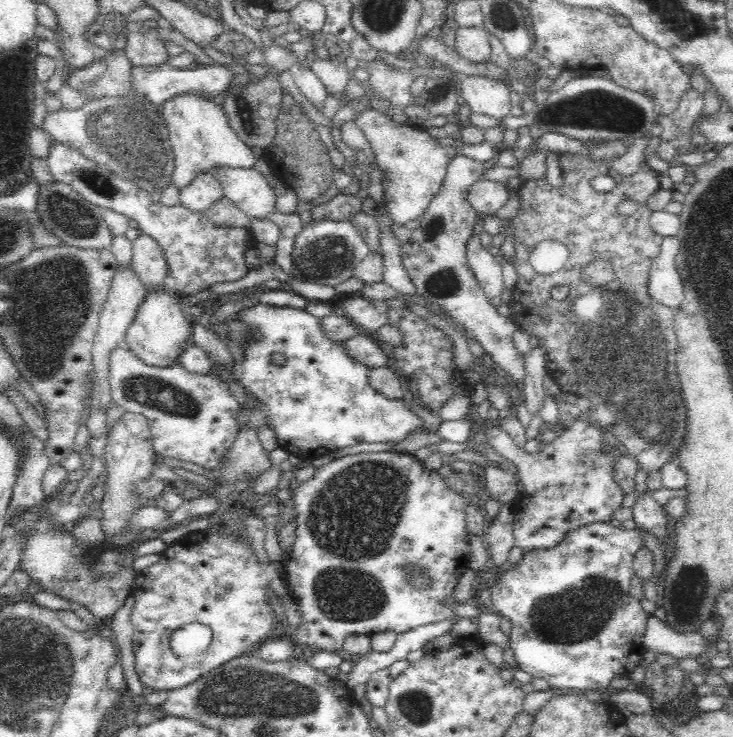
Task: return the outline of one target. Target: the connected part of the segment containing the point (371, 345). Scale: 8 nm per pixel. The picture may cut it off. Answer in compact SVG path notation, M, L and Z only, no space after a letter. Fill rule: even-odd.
M355 335L338 344L341 344L343 354L361 367L372 369L387 365L388 356L370 338Z

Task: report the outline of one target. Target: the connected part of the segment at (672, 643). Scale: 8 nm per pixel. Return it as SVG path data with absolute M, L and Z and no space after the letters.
M657 612L647 618L642 650L678 660L690 656L696 657L701 652L711 654L714 650L706 647L705 642L700 634L679 633L666 623L660 612Z

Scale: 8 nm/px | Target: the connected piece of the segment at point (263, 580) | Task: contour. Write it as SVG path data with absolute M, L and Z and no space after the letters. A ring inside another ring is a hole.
M223 525L211 526L206 531L189 532L184 535L159 553L159 562L140 570L133 584L131 621L134 632L130 647L134 655L135 671L147 691L172 692L183 689L217 666L256 648L272 630L272 624L276 619L266 597L266 585L278 576L278 566L272 562L259 564L250 549L250 544L245 545L232 535L222 535L224 529ZM188 622L206 624L213 632L213 641L210 643L206 660L194 668L184 668L176 653L172 652L169 643L172 630Z

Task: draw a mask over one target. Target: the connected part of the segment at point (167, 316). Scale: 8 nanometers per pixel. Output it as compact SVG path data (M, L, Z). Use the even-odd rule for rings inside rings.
M154 291L146 296L138 318L132 322L126 332L125 343L127 349L144 365L154 370L171 369L183 357L192 337L192 320L185 313L181 297L174 291Z

